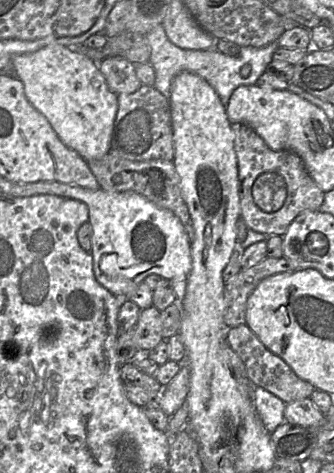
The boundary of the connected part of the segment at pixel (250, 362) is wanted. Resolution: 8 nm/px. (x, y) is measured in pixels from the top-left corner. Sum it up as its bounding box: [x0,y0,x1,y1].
[227,325,315,404]

